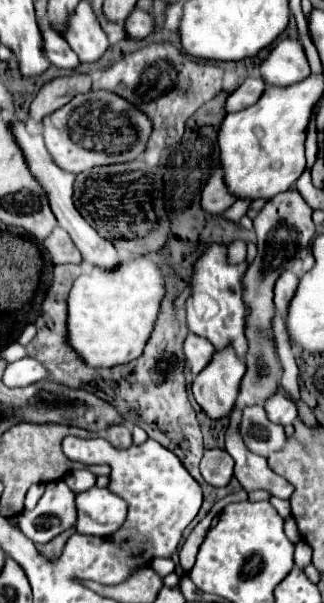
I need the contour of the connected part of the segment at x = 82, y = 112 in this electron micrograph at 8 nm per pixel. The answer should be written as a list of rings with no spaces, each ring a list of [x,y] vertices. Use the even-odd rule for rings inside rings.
[[[90,89],[88,93],[78,93],[76,99],[44,117],[44,141],[54,159],[54,163],[68,173],[82,173],[92,167],[126,163],[138,159],[152,135],[150,117],[140,111],[128,99],[106,91]],[[72,115],[72,131],[70,131]]]

